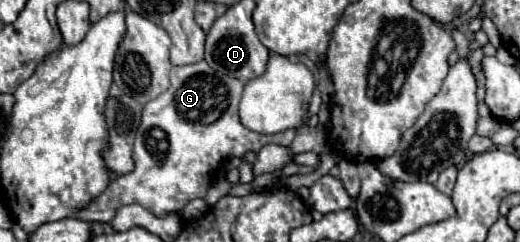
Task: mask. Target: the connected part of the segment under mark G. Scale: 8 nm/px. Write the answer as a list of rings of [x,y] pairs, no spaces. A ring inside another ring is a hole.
[[[205,61],[173,67],[171,87],[143,107],[143,119],[133,143],[133,171],[111,179],[107,189],[87,207],[75,211],[73,217],[89,223],[109,223],[115,209],[131,203],[149,209],[157,217],[181,213],[189,201],[205,197],[211,183],[211,173],[215,173],[229,157],[243,157],[247,151],[257,153],[267,143],[291,145],[295,129],[261,135],[243,127],[237,111],[243,87],[243,81],[217,75]]]

